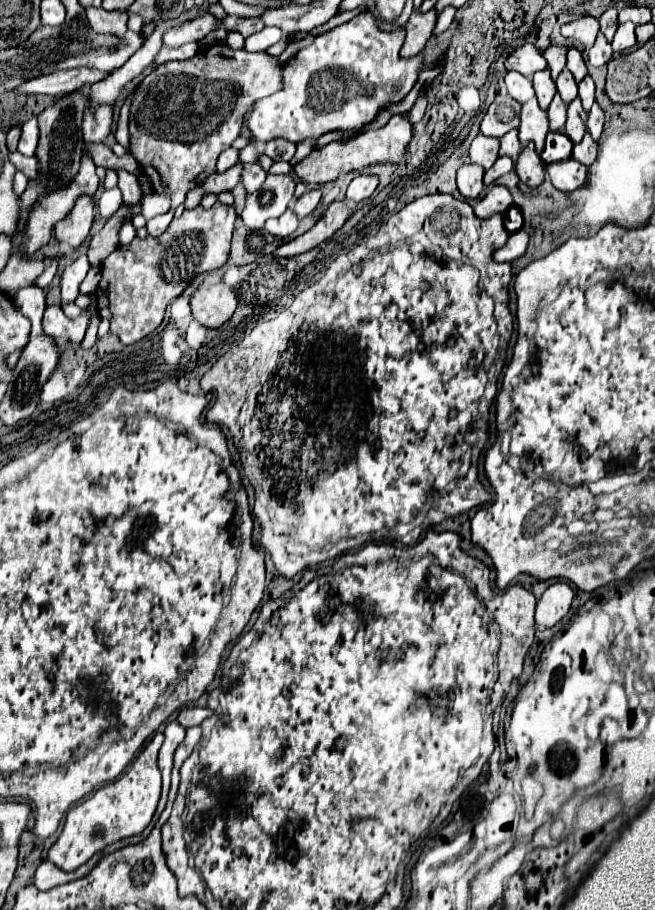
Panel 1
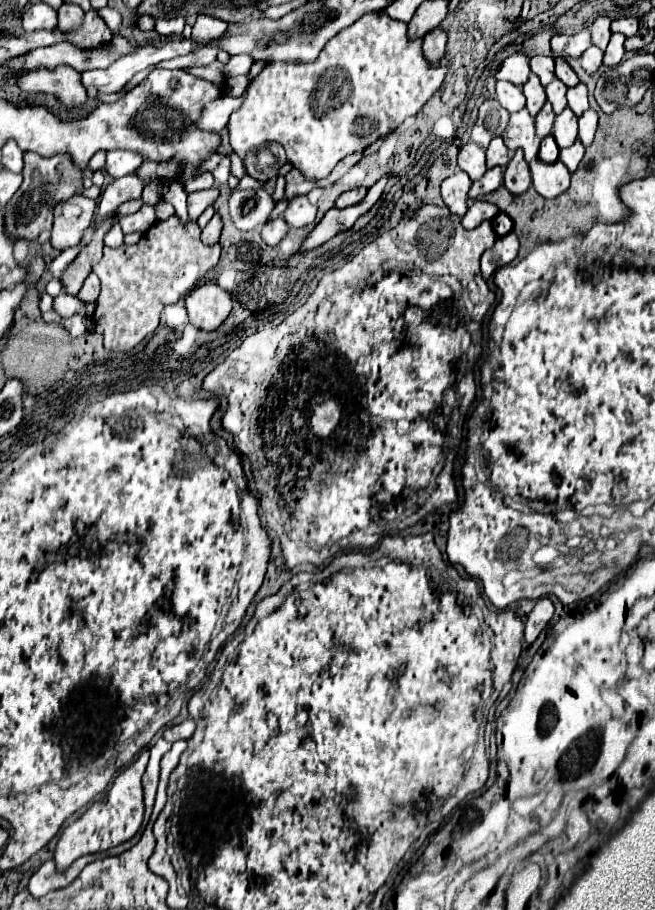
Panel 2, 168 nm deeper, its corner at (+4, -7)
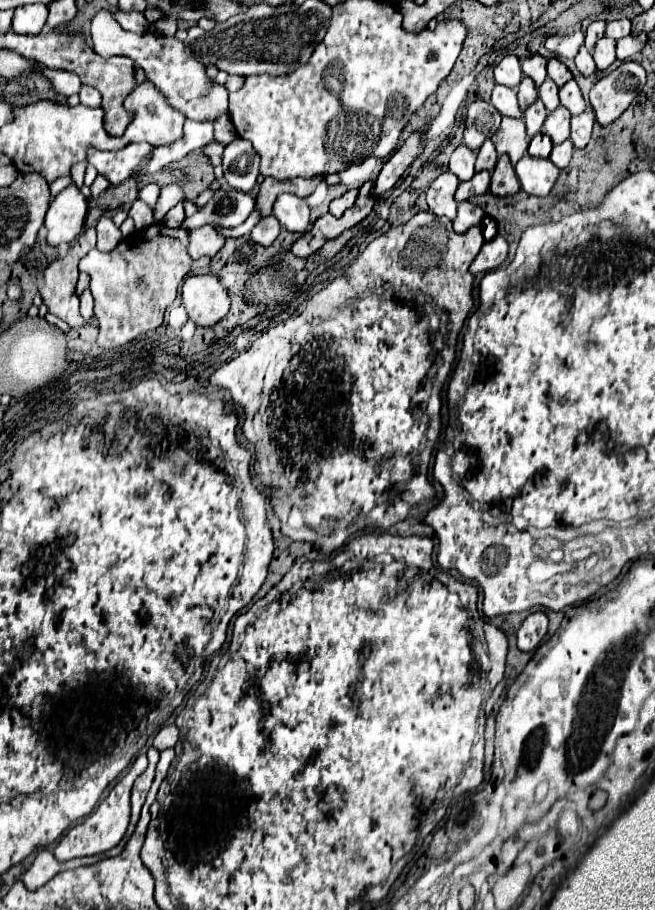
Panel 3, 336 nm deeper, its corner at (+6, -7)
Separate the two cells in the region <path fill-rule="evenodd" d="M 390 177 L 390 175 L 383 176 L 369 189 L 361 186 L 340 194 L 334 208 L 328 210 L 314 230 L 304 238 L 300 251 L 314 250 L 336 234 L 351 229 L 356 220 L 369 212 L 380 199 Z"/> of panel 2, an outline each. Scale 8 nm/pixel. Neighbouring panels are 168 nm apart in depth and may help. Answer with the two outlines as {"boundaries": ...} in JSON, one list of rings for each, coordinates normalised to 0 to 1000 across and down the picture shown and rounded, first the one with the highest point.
{"boundaries":[[[[589,192],[573,200],[562,208],[560,214],[557,214],[557,218],[551,222],[544,222],[539,226],[525,229],[525,231],[516,231],[515,229],[501,231],[492,242],[481,248],[479,253],[464,262],[458,276],[469,277],[479,275],[484,270],[490,270],[490,268],[513,259],[513,257],[536,252],[544,242],[559,233],[563,233],[566,227],[580,219],[579,216],[582,216],[589,207],[595,195],[595,192]]],[[[554,204],[539,207],[539,209],[530,209],[528,211],[519,213],[518,218],[515,218],[510,229],[525,231],[525,229],[539,226],[539,224],[544,224],[544,222],[551,222],[551,220],[557,218],[557,214],[560,214],[560,211],[562,207]]]]}

